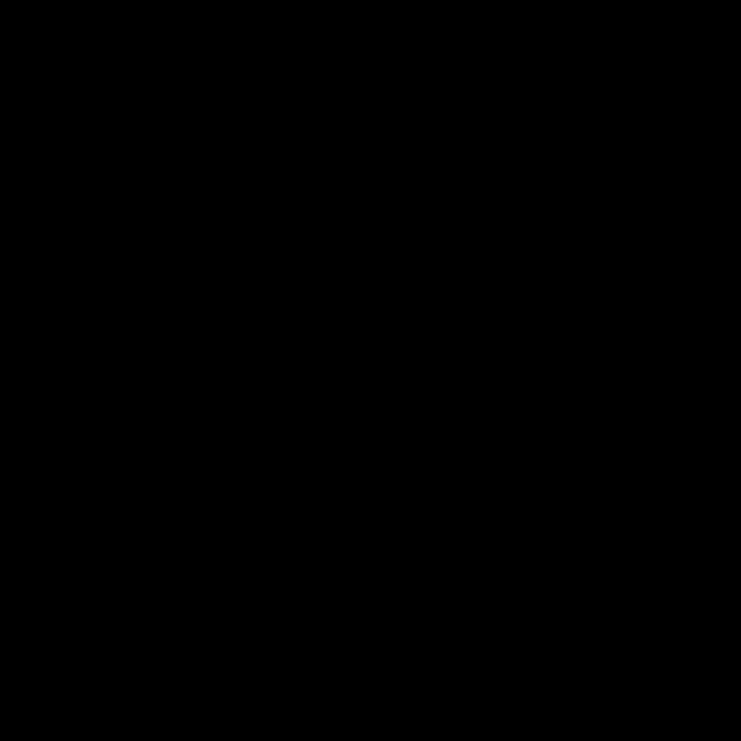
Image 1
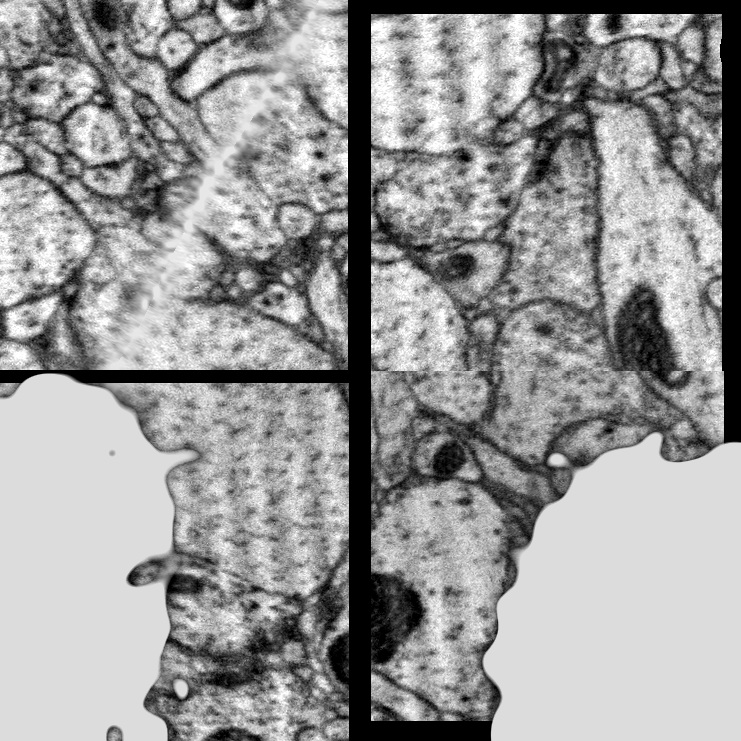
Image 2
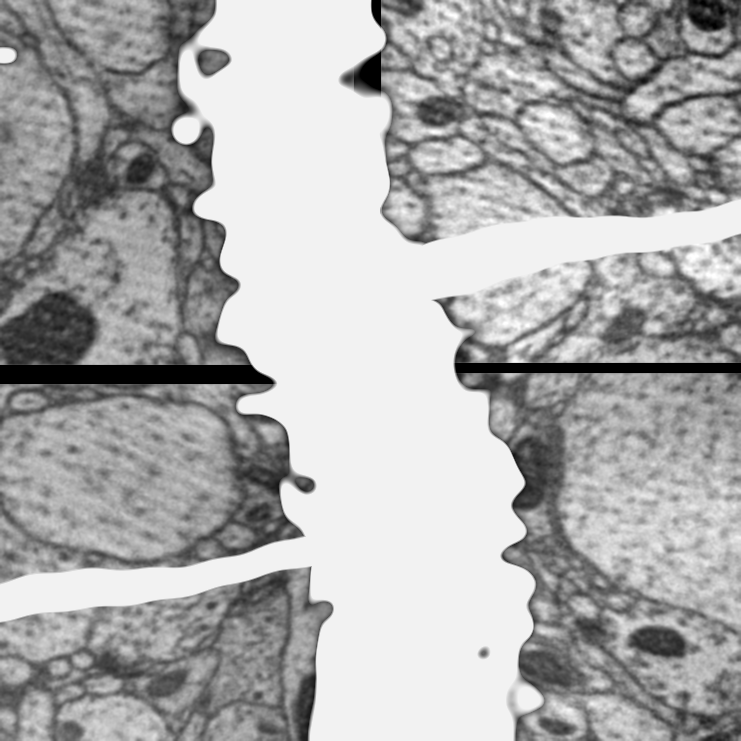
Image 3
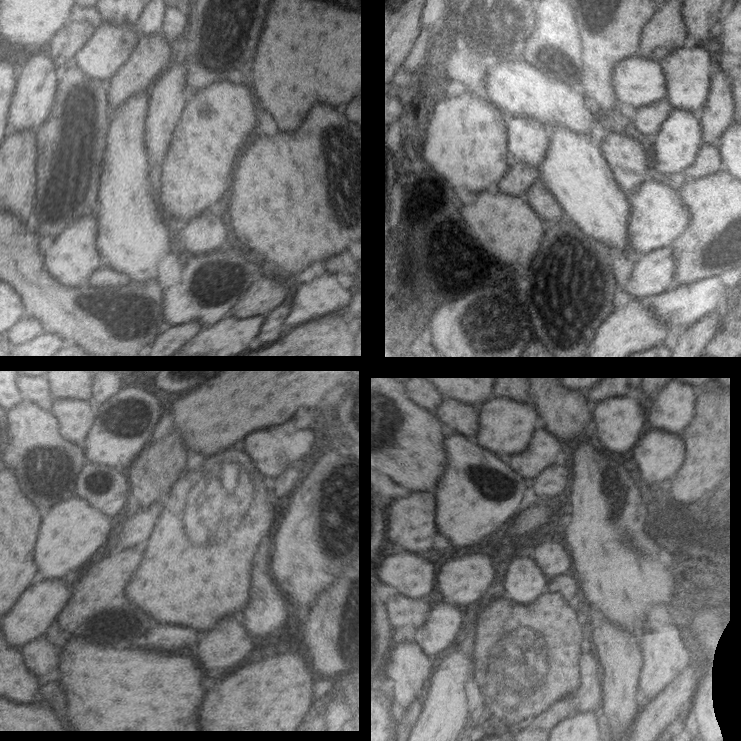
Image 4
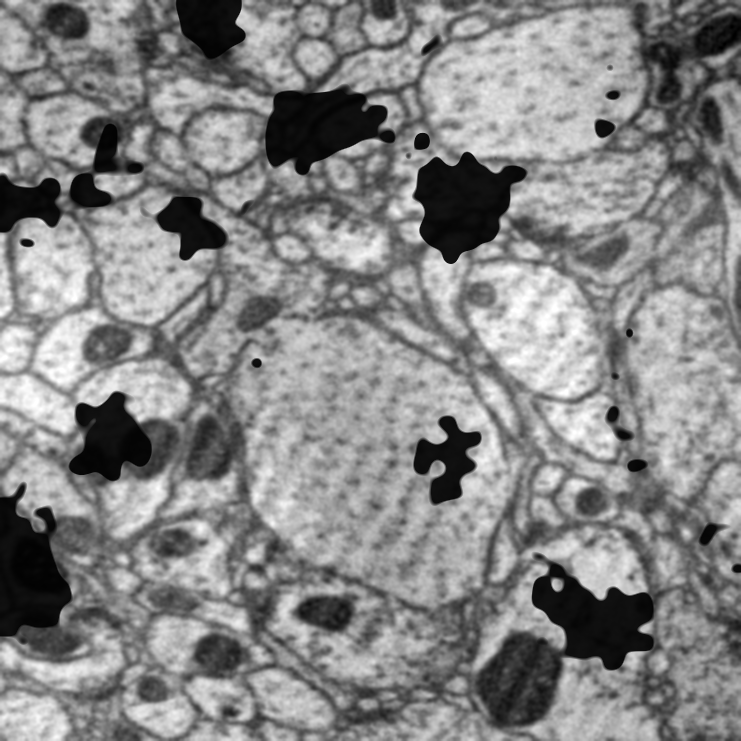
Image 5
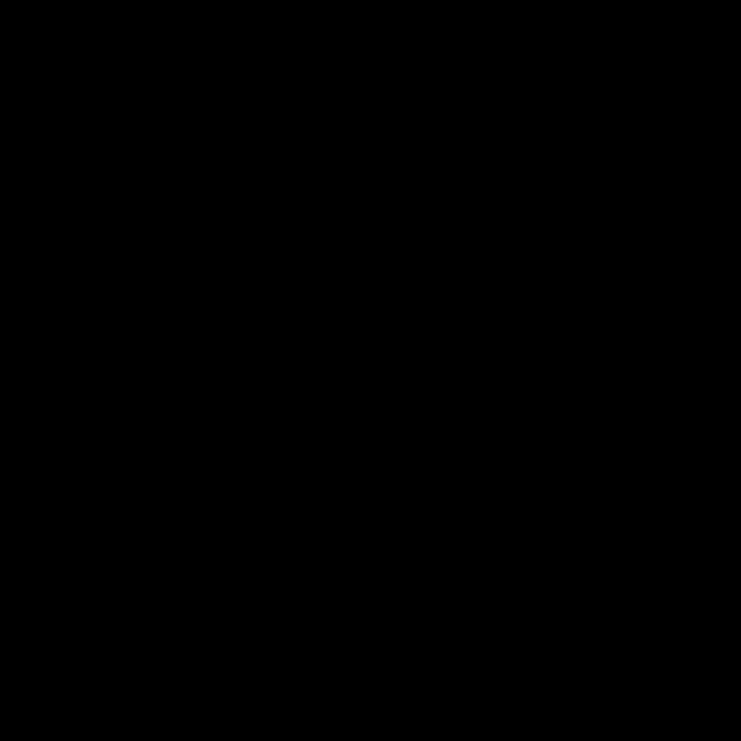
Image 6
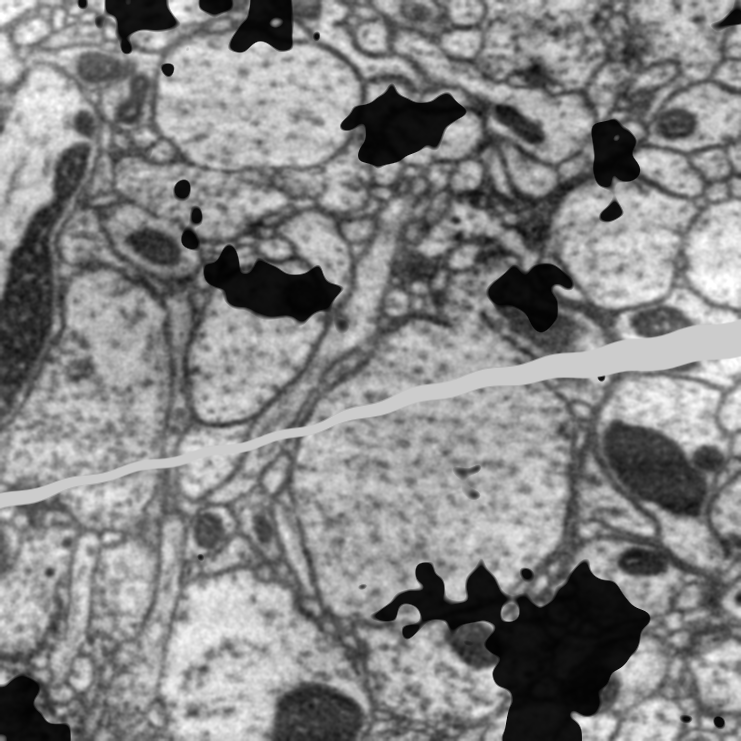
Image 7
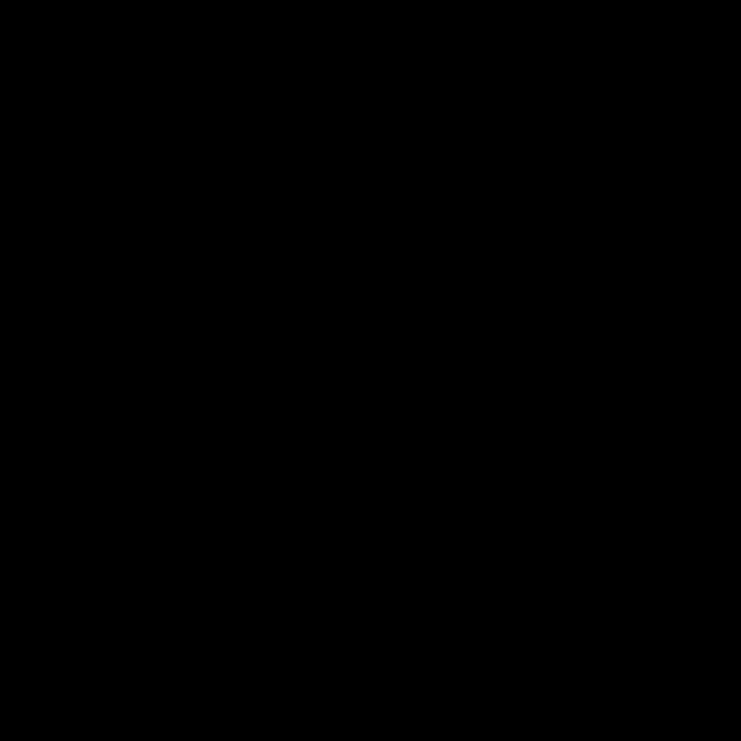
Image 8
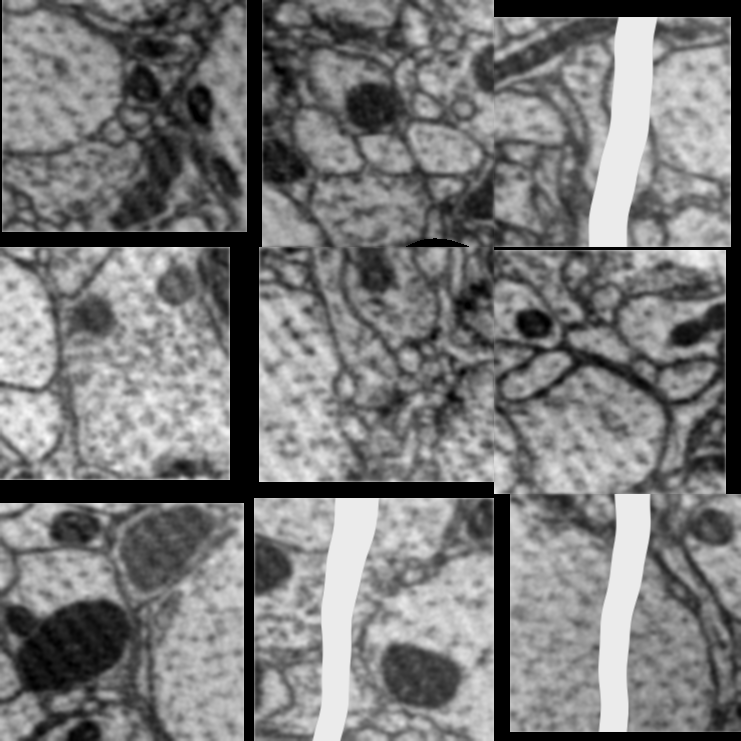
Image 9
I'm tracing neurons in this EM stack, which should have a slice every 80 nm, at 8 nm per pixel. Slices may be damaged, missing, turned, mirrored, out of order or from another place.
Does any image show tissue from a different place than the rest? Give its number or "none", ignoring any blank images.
4

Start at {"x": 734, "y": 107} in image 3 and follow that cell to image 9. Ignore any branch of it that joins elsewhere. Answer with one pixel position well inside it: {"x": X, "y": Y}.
{"x": 506, "y": 116}

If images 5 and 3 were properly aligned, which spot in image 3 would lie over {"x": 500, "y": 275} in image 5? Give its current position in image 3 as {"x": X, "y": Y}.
{"x": 89, "y": 712}

